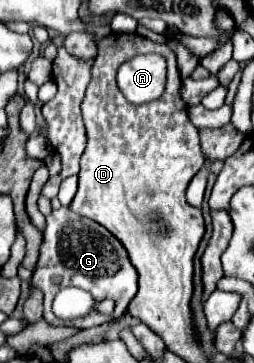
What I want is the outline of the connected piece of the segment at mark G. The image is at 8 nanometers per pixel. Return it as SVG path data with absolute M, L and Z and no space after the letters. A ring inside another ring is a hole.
M59 208L53 210L47 216L47 226L45 226L45 236L41 244L41 254L35 264L33 272L33 286L41 288L45 294L45 320L53 326L75 326L75 328L93 328L101 326L111 320L119 320L123 314L127 314L127 306L137 294L137 270L133 268L125 246L101 224L95 220L77 216L69 208ZM67 286L77 286L81 290L87 290L95 302L101 302L105 298L113 298L117 302L113 314L101 314L97 310L91 310L83 318L75 320L59 320L51 312L51 302L55 294L61 288Z

